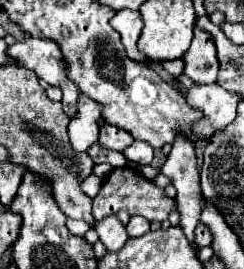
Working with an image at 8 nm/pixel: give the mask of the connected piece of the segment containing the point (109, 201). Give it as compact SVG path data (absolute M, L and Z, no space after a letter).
M118 167L112 169L108 179L104 179L100 193L96 195L92 203L92 215L96 221L114 215L118 211L126 211L128 215L142 215L148 221L166 221L170 209L174 205L174 199L166 197L164 189L156 187L152 181L142 177L136 169L132 167Z

